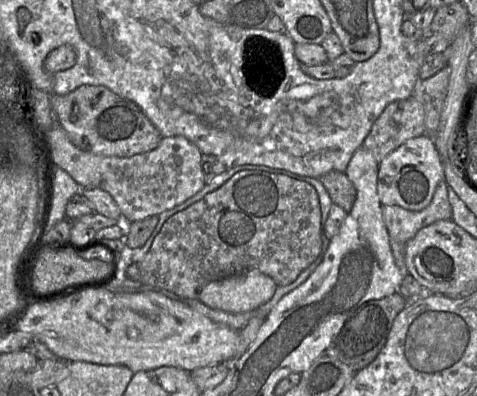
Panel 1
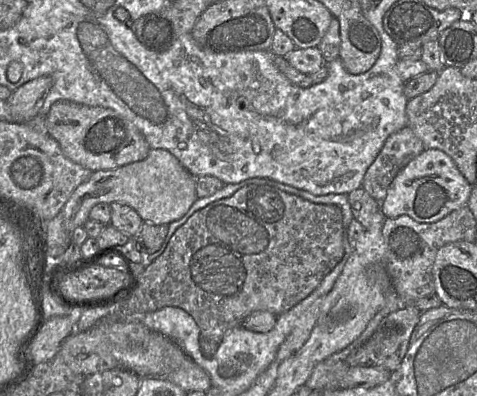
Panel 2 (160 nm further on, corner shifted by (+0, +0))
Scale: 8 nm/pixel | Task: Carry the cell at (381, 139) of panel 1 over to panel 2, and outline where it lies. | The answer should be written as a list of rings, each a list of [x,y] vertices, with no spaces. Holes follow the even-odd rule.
[[[409,126],[391,134],[367,169],[362,187],[376,201],[383,202],[397,174],[423,151],[422,141]]]

